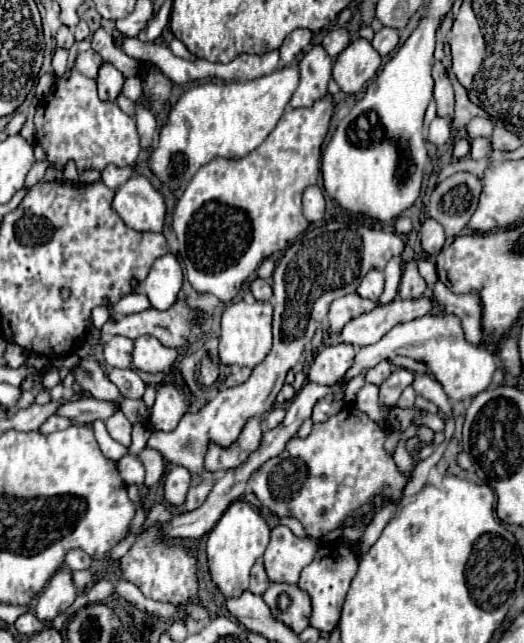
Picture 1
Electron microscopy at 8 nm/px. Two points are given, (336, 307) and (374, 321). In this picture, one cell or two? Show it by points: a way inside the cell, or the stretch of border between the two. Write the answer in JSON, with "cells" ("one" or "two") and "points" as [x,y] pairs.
{"cells":"two","points":[[328,334],[340,334],[342,329],[352,319],[364,313],[369,313],[372,309],[376,308],[377,304]]}

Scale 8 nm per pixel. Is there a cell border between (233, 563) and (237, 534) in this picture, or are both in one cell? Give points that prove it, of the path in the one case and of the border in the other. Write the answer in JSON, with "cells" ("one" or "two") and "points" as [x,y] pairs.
{"cells":"one","points":[[228,548]]}

